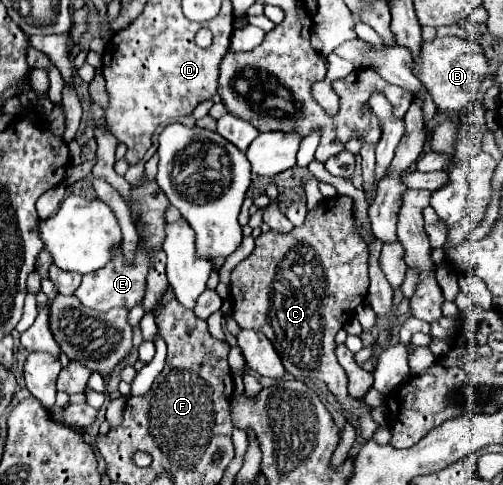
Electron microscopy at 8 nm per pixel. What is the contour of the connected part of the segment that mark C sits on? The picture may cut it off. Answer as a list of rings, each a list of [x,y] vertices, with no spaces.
[[[331,197],[331,199],[323,199],[321,205],[311,211],[305,219],[305,223],[301,227],[295,227],[289,235],[283,235],[283,233],[277,233],[277,231],[267,231],[267,233],[261,233],[257,239],[255,239],[255,249],[253,253],[241,261],[233,271],[231,271],[231,301],[233,301],[233,319],[239,323],[241,329],[257,329],[261,333],[265,333],[265,337],[273,343],[277,355],[281,357],[283,361],[283,367],[297,379],[321,379],[327,383],[329,391],[335,393],[339,397],[339,401],[343,403],[343,409],[349,409],[357,415],[361,415],[359,419],[359,427],[361,427],[361,435],[365,439],[371,439],[371,435],[379,429],[379,423],[375,423],[367,411],[367,407],[363,407],[359,401],[351,399],[349,393],[347,393],[347,375],[343,371],[343,367],[339,365],[337,357],[335,357],[335,335],[337,331],[345,325],[345,321],[351,321],[353,315],[355,315],[355,309],[357,305],[361,305],[367,297],[367,287],[369,287],[369,273],[367,273],[367,267],[369,267],[369,253],[367,253],[367,245],[365,241],[357,235],[357,229],[355,229],[355,219],[353,219],[353,201],[349,197]]]

